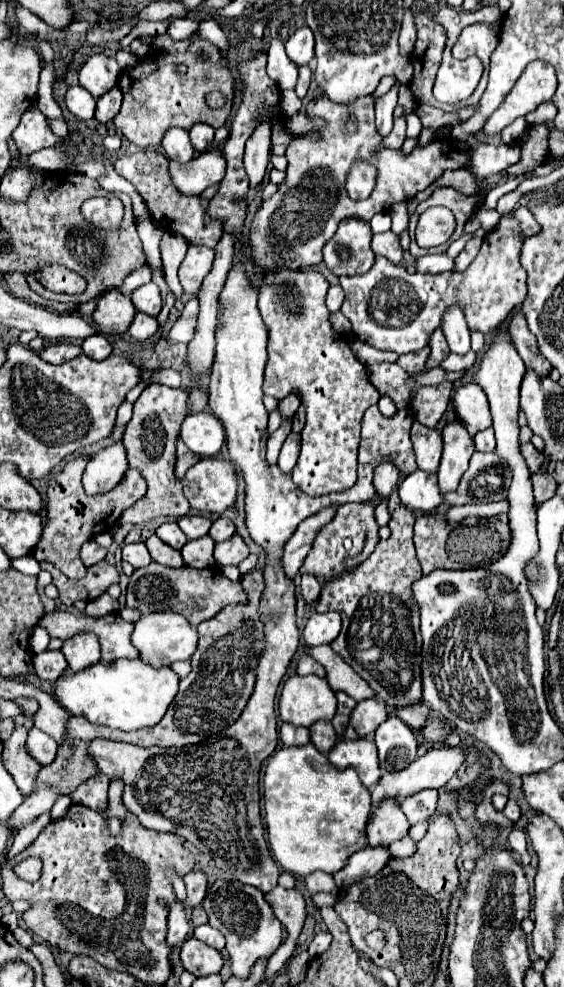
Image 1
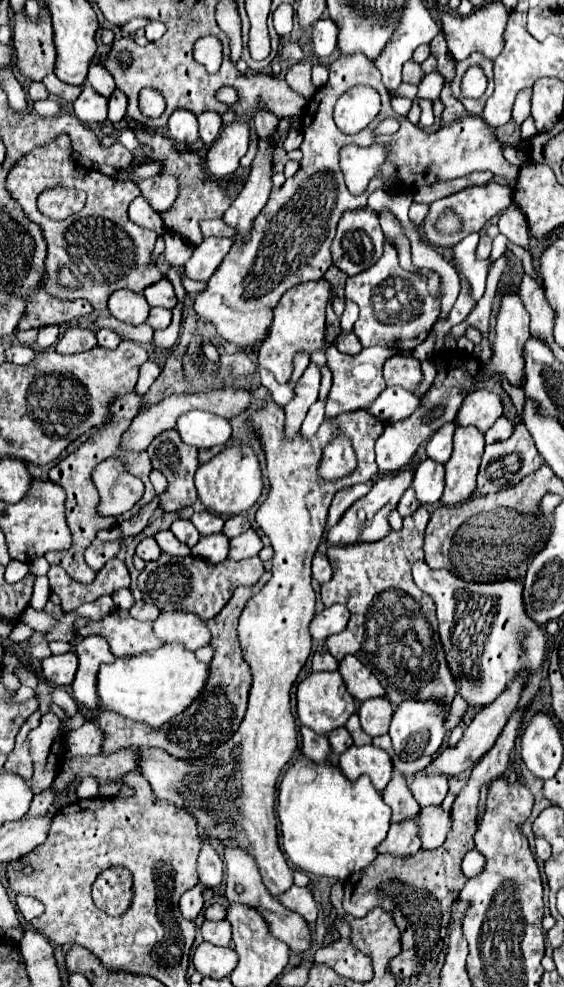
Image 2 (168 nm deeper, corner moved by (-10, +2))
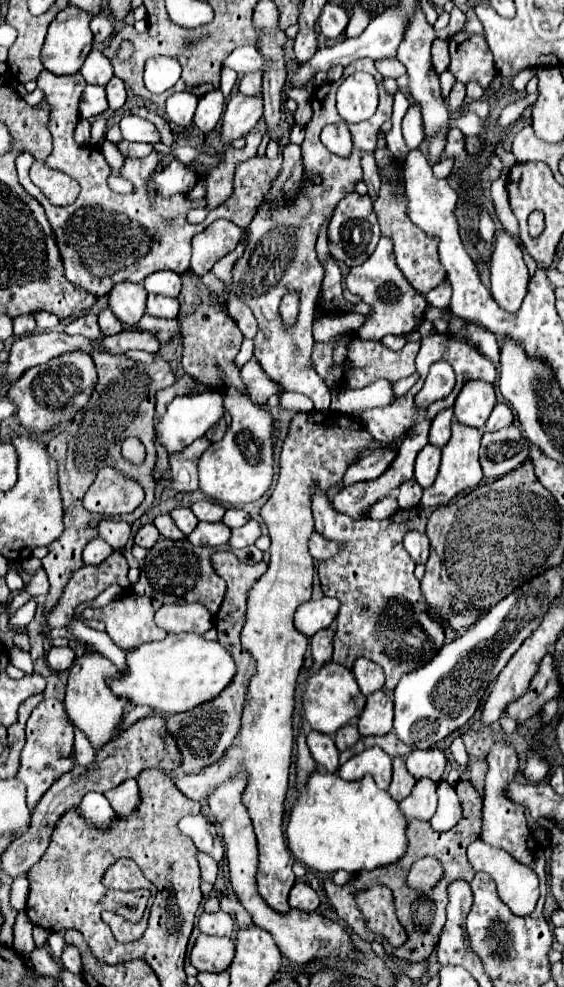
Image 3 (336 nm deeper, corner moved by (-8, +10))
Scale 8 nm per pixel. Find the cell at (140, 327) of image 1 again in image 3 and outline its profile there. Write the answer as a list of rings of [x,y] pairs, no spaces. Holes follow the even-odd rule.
[[[149,294],[149,298],[147,298],[147,314],[155,316],[155,318],[171,320],[171,318],[177,318],[177,312],[179,312],[177,298]]]

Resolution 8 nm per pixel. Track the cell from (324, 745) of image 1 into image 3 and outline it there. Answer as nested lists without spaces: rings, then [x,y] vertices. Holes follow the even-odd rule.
[[[345,724],[345,726],[339,728],[339,730],[335,732],[335,736],[333,736],[335,746],[337,746],[341,752],[343,752],[345,748],[351,748],[359,738],[361,738],[361,734],[357,732],[357,726],[355,726],[355,724]]]

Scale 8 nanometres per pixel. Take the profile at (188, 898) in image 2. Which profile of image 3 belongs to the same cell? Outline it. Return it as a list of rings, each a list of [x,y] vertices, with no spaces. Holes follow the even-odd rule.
[[[203,852],[197,854],[197,860],[199,860],[199,866],[201,866],[201,880],[215,884],[215,878],[217,878],[217,862],[211,856],[205,856]]]

